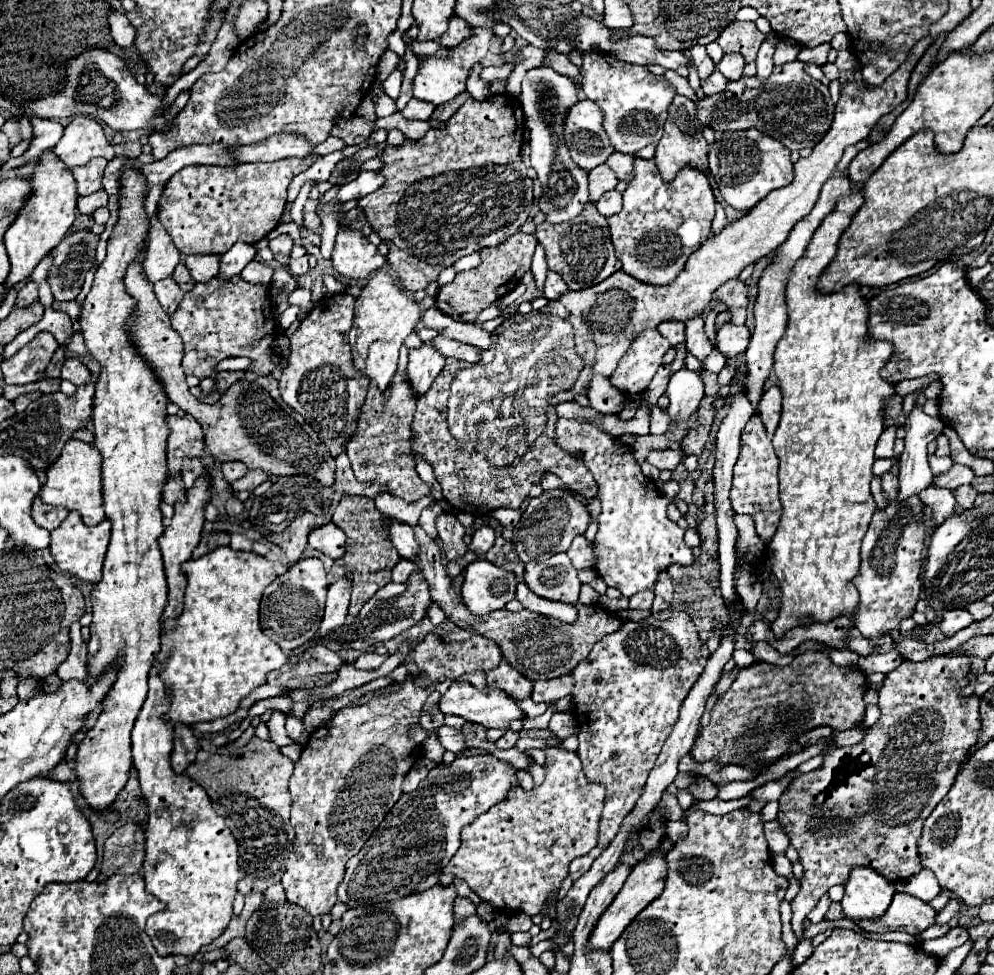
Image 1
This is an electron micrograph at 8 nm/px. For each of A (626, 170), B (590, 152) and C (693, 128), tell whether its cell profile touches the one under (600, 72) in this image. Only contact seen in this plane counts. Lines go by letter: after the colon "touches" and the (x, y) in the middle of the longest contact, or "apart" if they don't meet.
A: touches (624, 153)
B: touches (602, 122)
C: touches (666, 120)

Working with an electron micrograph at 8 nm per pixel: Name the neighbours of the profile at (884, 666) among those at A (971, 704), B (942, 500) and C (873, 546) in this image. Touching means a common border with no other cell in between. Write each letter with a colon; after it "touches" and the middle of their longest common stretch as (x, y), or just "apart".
A: touches (894, 668)
B: apart
C: touches (883, 652)

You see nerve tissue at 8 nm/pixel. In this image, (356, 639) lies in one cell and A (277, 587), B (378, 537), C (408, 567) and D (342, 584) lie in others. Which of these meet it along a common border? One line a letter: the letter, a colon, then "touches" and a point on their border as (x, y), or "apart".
A: touches (302, 644)
B: touches (371, 597)
C: touches (407, 579)
D: touches (330, 632)

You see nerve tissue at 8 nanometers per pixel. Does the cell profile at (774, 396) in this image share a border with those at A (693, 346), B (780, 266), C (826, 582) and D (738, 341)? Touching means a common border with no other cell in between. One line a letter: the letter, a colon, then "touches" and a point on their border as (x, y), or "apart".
A: apart
B: touches (761, 395)
C: touches (781, 407)
D: apart

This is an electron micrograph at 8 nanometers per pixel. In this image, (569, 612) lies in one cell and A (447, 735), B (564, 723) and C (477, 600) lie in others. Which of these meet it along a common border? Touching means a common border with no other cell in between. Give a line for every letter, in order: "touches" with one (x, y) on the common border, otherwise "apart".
A: apart
B: apart
C: touches (515, 588)

